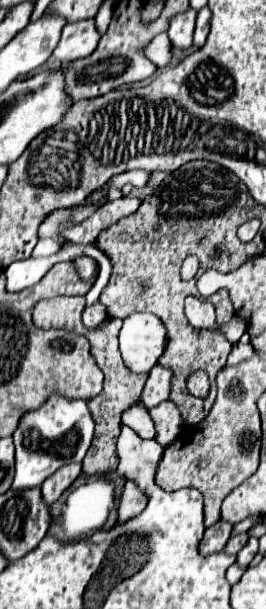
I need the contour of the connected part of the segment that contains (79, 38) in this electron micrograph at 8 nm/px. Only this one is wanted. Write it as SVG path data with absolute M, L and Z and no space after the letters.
M77 20L77 22L69 22L63 28L61 40L53 52L53 56L59 62L71 62L71 60L79 60L89 56L97 44L99 44L99 32L95 28L95 20Z

